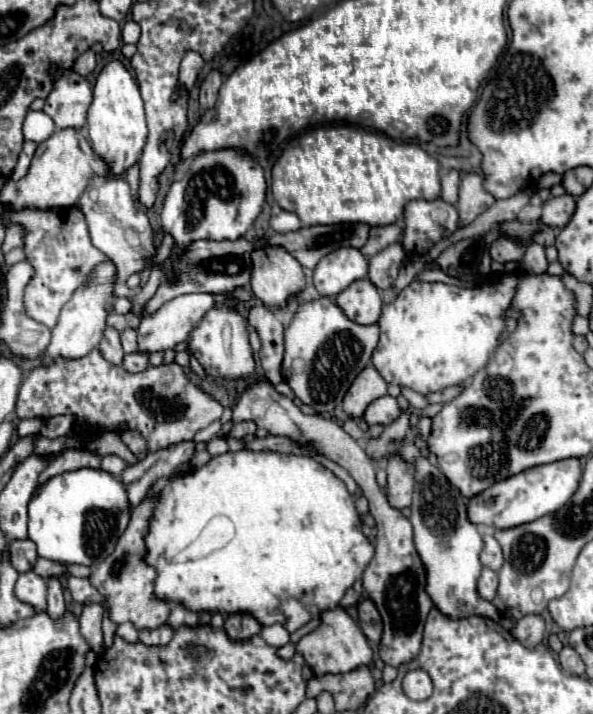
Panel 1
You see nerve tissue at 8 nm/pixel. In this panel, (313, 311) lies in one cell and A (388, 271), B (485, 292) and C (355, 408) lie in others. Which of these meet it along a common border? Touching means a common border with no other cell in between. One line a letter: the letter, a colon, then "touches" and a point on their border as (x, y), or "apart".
A: apart
B: touches (377, 343)
C: touches (353, 381)

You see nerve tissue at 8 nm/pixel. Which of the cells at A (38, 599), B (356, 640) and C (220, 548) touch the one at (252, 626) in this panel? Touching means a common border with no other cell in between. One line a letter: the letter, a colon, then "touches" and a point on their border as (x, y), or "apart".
A: apart
B: apart
C: touches (249, 614)

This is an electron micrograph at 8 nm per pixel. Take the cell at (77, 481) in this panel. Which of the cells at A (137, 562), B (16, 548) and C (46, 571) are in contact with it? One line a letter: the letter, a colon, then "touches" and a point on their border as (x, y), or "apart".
A: touches (116, 542)
B: touches (35, 545)
C: touches (52, 560)

